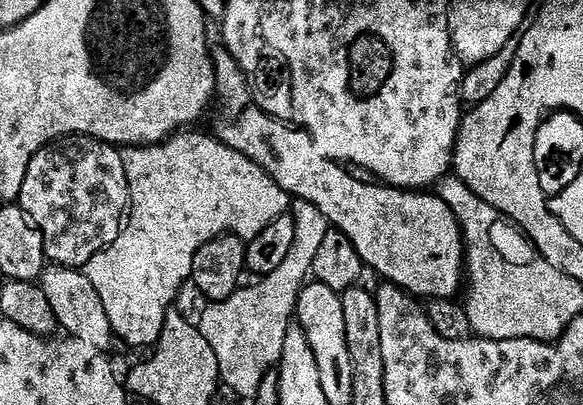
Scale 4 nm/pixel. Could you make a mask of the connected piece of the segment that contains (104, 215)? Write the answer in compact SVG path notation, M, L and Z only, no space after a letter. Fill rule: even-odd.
M64 136L60 139L51 141L41 150L37 150L37 154L33 154L33 158L27 167L25 174L25 182L21 186L21 194L17 201L18 207L23 209L24 214L30 218L32 224L39 229L43 236L43 245L45 246L45 254L48 261L52 265L60 268L82 269L91 259L101 250L105 250L123 231L125 223L125 213L129 208L129 197L127 195L127 179L125 178L125 162L123 161L123 153L116 145L107 144L103 140L94 140L91 136Z

